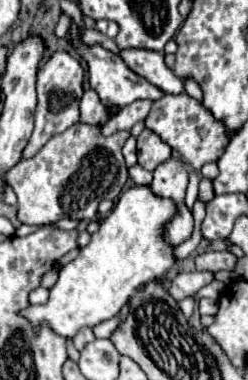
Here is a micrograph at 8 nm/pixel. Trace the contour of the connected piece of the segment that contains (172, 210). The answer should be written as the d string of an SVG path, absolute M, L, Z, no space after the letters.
M135 185L123 191L113 211L101 219L89 245L79 251L77 259L61 267L49 301L45 305L27 307L23 315L33 327L39 327L41 321L49 323L49 327L65 339L73 339L81 327L95 327L101 321L113 319L143 283L167 275L175 265L175 247L165 237L165 231L177 213L175 201L157 197L149 185Z

